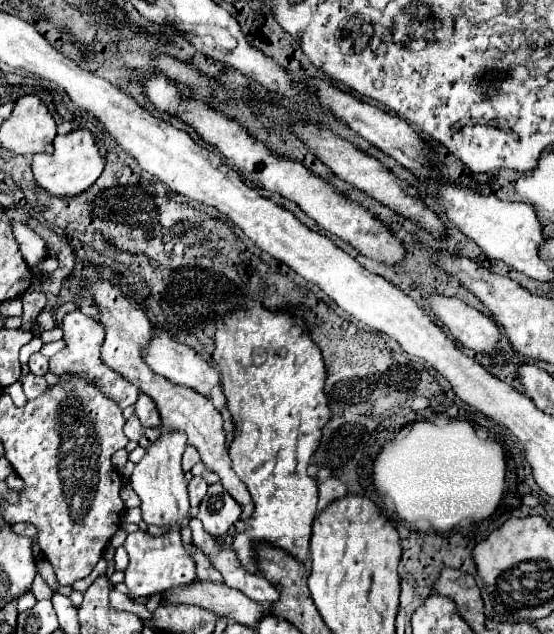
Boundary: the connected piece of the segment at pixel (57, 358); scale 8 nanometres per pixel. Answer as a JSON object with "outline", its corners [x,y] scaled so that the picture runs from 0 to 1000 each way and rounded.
{"outline":[[[144,487],[123,494],[116,500],[116,509],[112,509],[112,522],[116,522],[116,535],[119,535],[119,547],[112,554],[105,554],[97,563],[90,563],[90,585],[97,591],[112,591],[112,588],[141,588],[141,591],[152,591],[159,601],[166,601],[191,626],[206,629],[220,645],[235,642],[245,636],[245,626],[249,626],[249,610],[238,607],[235,601],[227,601],[217,588],[209,588],[206,582],[199,582],[195,576],[184,573],[184,563],[181,563],[181,550],[184,550],[184,541],[188,541],[188,516],[152,497]]]}

